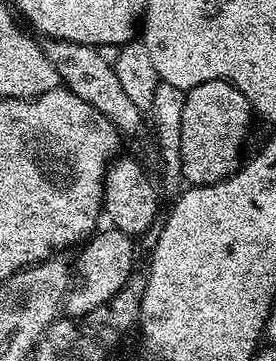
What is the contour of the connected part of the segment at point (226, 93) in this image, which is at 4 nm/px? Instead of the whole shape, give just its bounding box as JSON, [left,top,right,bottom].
[180,81,252,186]

